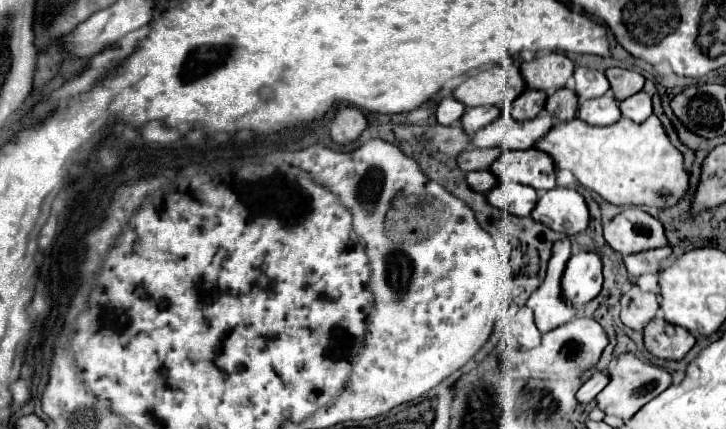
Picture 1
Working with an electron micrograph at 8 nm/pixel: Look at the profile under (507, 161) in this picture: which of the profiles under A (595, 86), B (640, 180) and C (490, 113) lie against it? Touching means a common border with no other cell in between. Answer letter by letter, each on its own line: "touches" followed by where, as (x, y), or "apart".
A: apart
B: touches (547, 154)
C: apart

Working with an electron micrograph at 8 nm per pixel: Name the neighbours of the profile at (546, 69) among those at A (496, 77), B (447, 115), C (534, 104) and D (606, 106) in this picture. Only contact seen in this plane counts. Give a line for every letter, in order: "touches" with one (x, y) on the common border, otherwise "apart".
A: touches (522, 78)
B: apart
C: touches (538, 89)
D: apart

